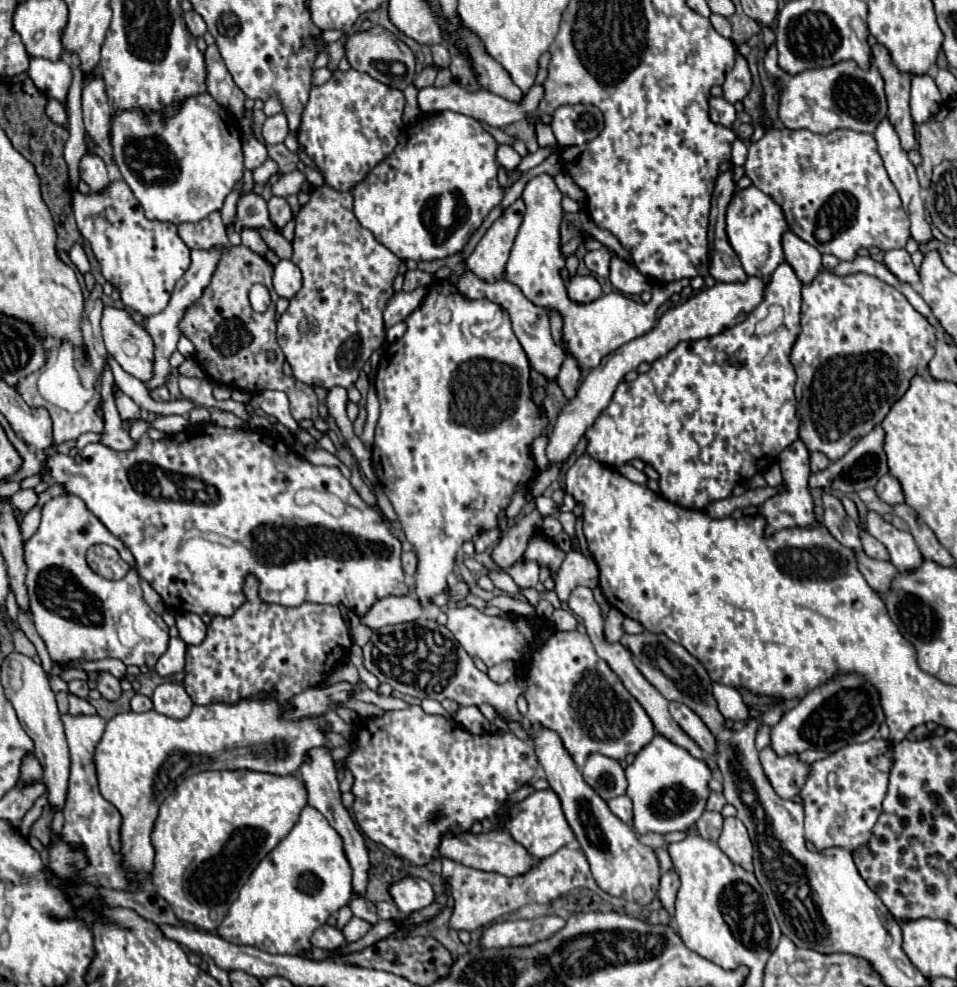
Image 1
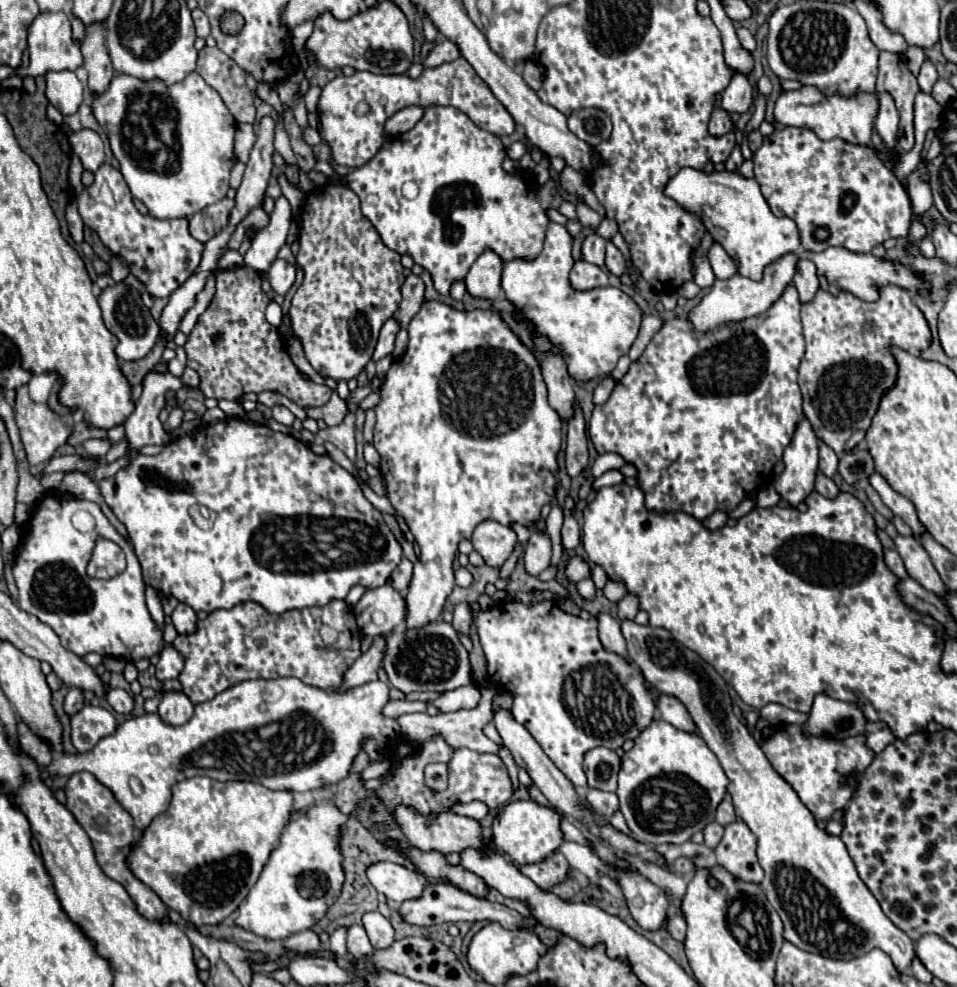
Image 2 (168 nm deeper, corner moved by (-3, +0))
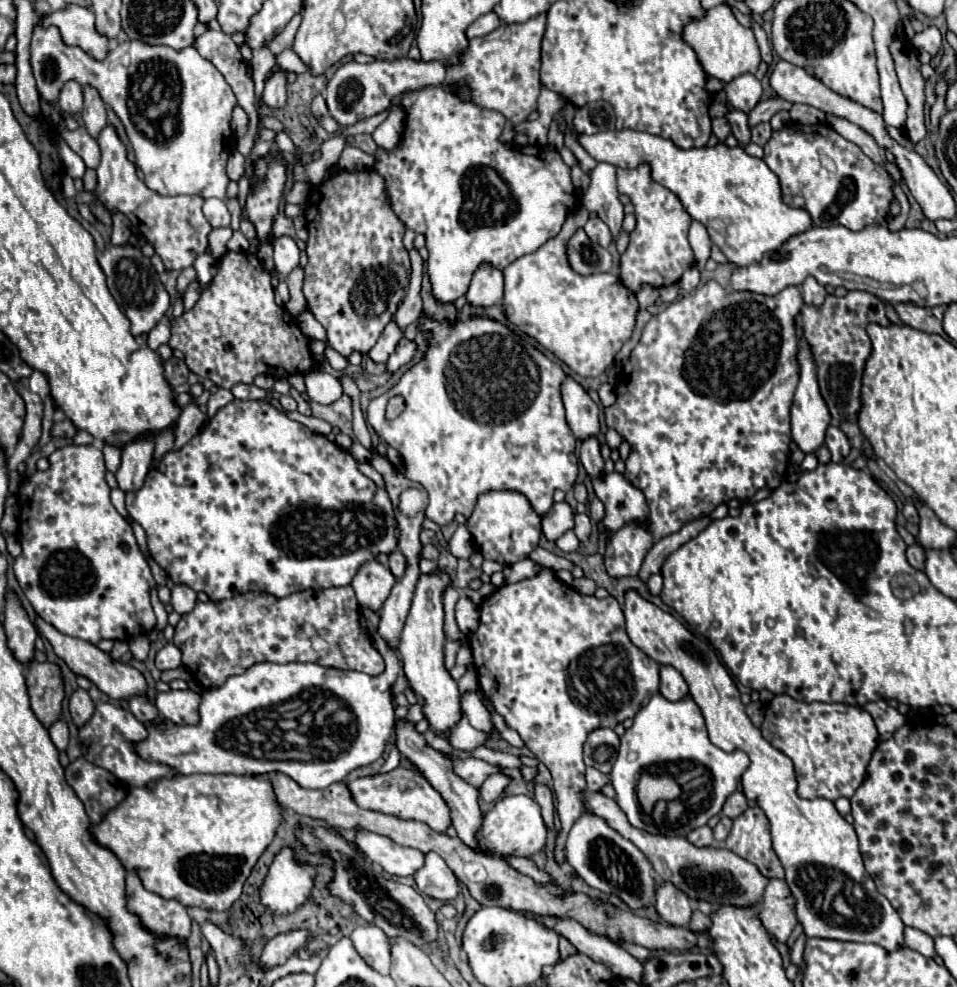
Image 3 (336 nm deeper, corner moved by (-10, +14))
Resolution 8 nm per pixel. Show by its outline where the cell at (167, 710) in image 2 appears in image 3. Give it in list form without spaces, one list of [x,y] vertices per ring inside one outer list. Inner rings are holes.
[[[171,690],[167,694],[163,694],[163,692],[157,694],[155,704],[157,704],[159,714],[165,716],[165,720],[173,720],[173,724],[197,724],[197,720],[199,720],[199,712],[197,712],[199,700],[201,700],[199,694],[193,692],[193,690]]]

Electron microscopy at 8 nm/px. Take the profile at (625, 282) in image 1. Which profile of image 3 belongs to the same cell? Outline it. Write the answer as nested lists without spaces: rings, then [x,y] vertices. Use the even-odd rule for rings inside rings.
[[[597,162],[597,166],[591,170],[591,184],[583,194],[583,208],[597,212],[599,218],[609,226],[613,238],[617,238],[621,232],[623,222],[623,204],[617,192],[615,170],[617,166],[609,162]]]

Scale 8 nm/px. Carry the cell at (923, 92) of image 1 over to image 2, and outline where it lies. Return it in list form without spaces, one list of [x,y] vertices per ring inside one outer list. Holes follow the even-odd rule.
[[[926,60],[926,62],[922,64],[920,74],[918,74],[918,86],[920,86],[920,90],[926,92],[926,94],[930,94],[930,92],[932,92],[932,86],[934,86],[936,80],[938,80],[936,66],[934,66],[930,60]]]

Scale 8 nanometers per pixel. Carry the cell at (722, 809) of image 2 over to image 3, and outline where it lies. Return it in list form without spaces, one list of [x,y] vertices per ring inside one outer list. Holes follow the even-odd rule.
[[[733,792],[733,794],[727,798],[727,802],[725,802],[725,806],[723,806],[721,812],[723,812],[727,818],[735,820],[741,812],[745,812],[745,808],[747,808],[747,798],[745,798],[745,794],[743,794],[743,792]]]

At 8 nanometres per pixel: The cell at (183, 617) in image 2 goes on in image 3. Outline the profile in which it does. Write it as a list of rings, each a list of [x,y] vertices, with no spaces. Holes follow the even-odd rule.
[[[175,584],[171,588],[171,606],[175,608],[175,612],[187,614],[193,610],[195,602],[197,602],[197,594],[193,592],[193,588],[189,588],[185,584]]]

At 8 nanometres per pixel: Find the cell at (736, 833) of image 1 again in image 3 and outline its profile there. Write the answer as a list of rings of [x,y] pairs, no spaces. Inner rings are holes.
[[[759,806],[747,808],[733,820],[725,848],[755,864],[767,878],[785,878],[785,870],[771,848],[769,820]]]

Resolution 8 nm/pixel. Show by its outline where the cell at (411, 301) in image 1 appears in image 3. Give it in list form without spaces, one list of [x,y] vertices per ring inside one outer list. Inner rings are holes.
[[[391,322],[391,324],[385,328],[385,332],[379,336],[377,344],[367,352],[367,356],[369,356],[375,364],[385,364],[387,358],[391,356],[391,352],[395,350],[395,346],[397,346],[397,342],[399,342],[401,336],[403,336],[403,332],[395,326],[395,322]]]

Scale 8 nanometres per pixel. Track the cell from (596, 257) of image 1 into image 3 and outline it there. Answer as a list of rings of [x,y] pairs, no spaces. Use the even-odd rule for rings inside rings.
[[[595,214],[587,220],[587,224],[585,224],[585,232],[587,232],[587,236],[589,236],[593,242],[601,244],[603,248],[607,248],[609,242],[613,240],[613,236],[611,236],[607,224],[605,224],[599,216],[595,216]]]

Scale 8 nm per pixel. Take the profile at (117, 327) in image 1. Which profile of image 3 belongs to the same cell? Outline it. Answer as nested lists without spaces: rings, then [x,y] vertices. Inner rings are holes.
[[[107,244],[105,250],[99,254],[99,264],[107,276],[107,286],[111,296],[117,300],[119,308],[125,310],[125,316],[131,320],[131,332],[133,336],[143,336],[147,334],[169,310],[171,306],[171,298],[165,290],[165,286],[161,284],[151,258],[143,256],[143,252],[135,246],[129,244]]]

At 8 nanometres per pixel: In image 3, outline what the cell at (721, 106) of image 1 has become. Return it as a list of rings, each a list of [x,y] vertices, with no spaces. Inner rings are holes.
[[[715,118],[713,120],[713,134],[719,138],[719,142],[725,142],[725,138],[731,134],[729,122],[725,118]]]

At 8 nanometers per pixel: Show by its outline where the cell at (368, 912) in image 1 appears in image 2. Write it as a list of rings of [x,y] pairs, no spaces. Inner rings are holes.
[[[366,912],[362,924],[374,948],[388,948],[394,942],[394,928],[380,912]]]

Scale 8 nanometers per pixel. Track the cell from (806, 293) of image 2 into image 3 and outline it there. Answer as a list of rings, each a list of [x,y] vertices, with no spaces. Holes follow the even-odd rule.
[[[807,278],[803,282],[803,300],[809,306],[821,306],[825,300],[825,288],[815,278]]]

